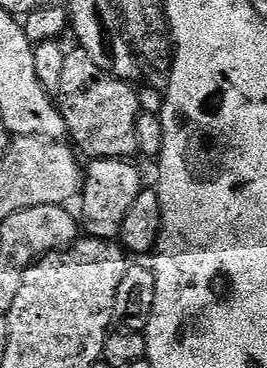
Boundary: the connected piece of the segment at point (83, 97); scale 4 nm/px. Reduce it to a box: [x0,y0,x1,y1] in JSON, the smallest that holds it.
[62,51,140,160]

